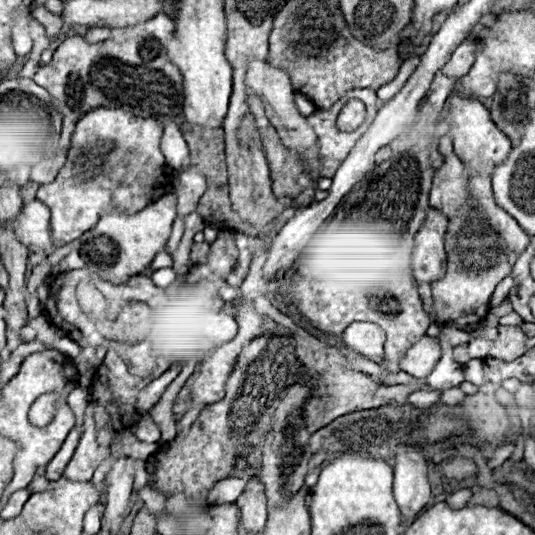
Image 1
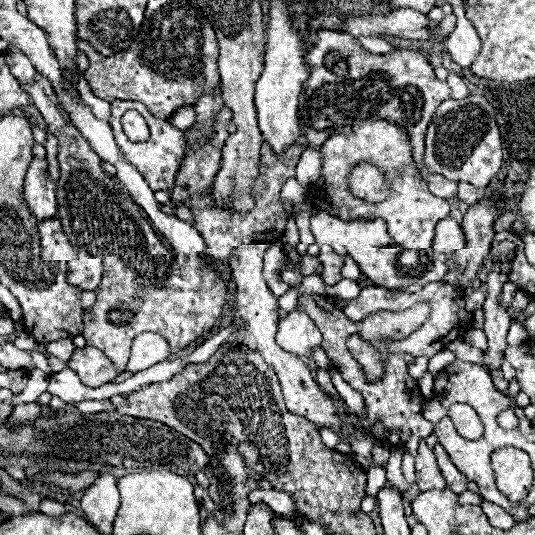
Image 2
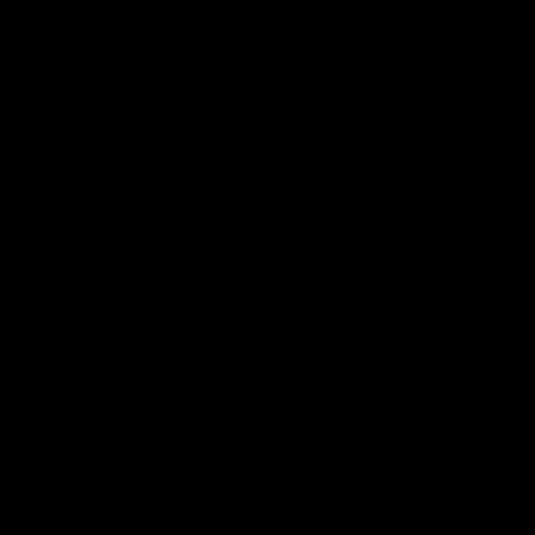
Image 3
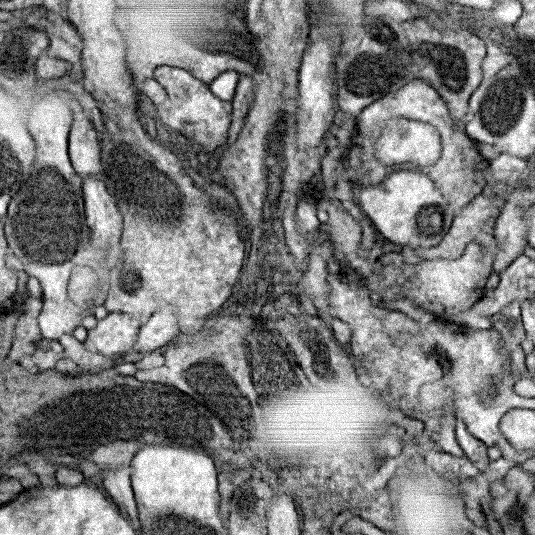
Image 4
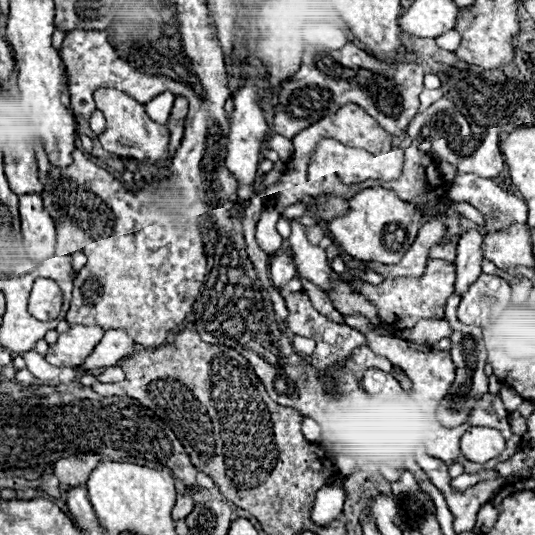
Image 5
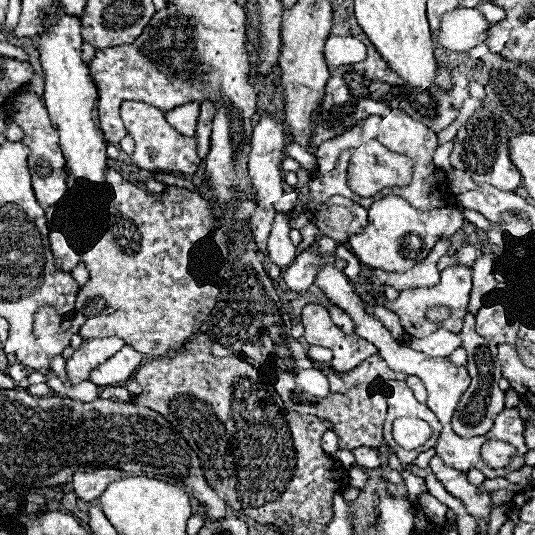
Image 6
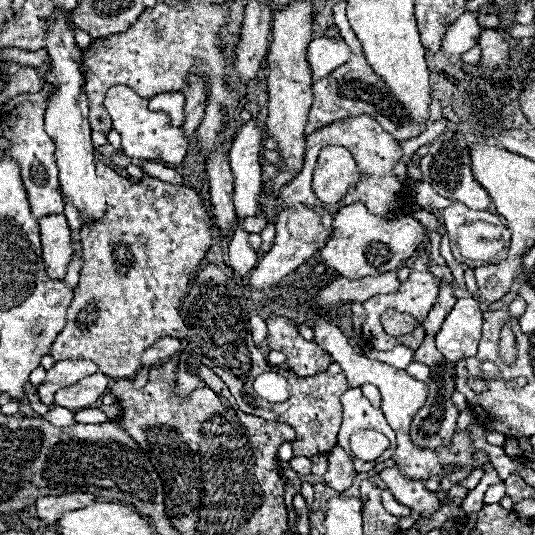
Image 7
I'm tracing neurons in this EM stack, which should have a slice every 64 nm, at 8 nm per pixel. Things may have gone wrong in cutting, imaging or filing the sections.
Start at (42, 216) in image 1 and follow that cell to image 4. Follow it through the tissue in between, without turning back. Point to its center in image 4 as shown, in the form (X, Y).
(474, 217)

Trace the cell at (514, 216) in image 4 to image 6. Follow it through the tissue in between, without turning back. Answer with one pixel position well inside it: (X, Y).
(484, 282)

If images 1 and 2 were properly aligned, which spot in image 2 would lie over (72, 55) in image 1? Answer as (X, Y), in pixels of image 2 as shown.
(414, 69)

